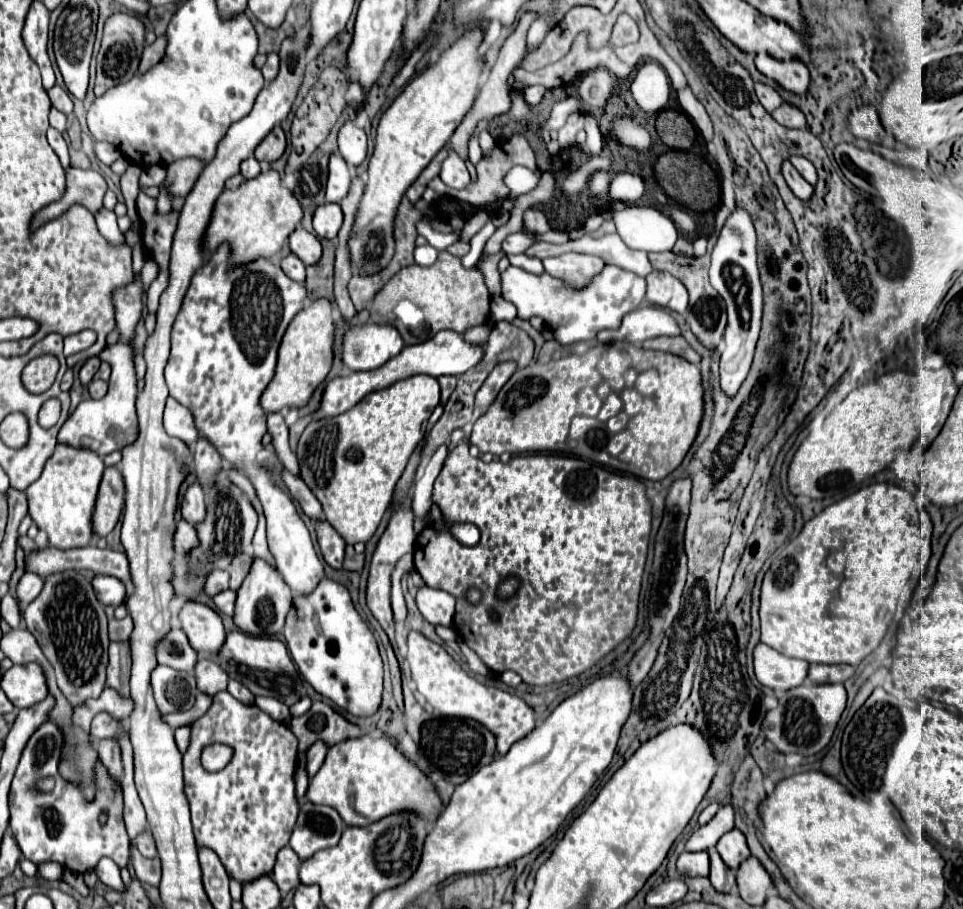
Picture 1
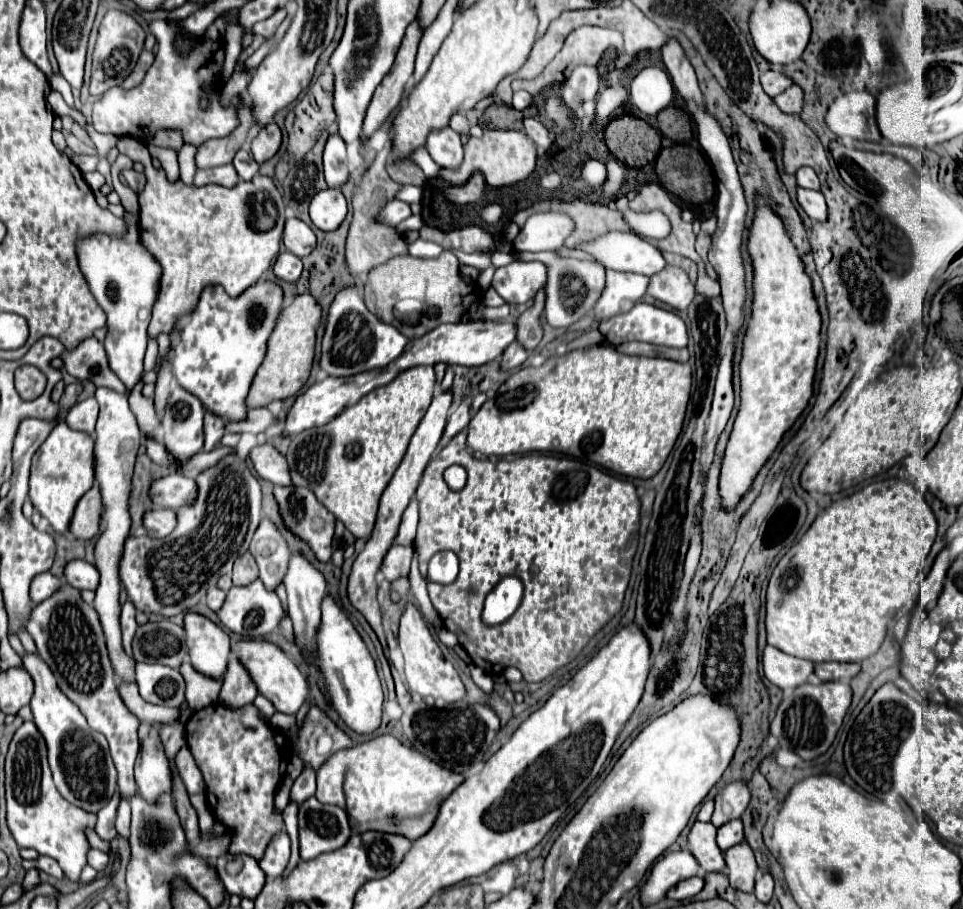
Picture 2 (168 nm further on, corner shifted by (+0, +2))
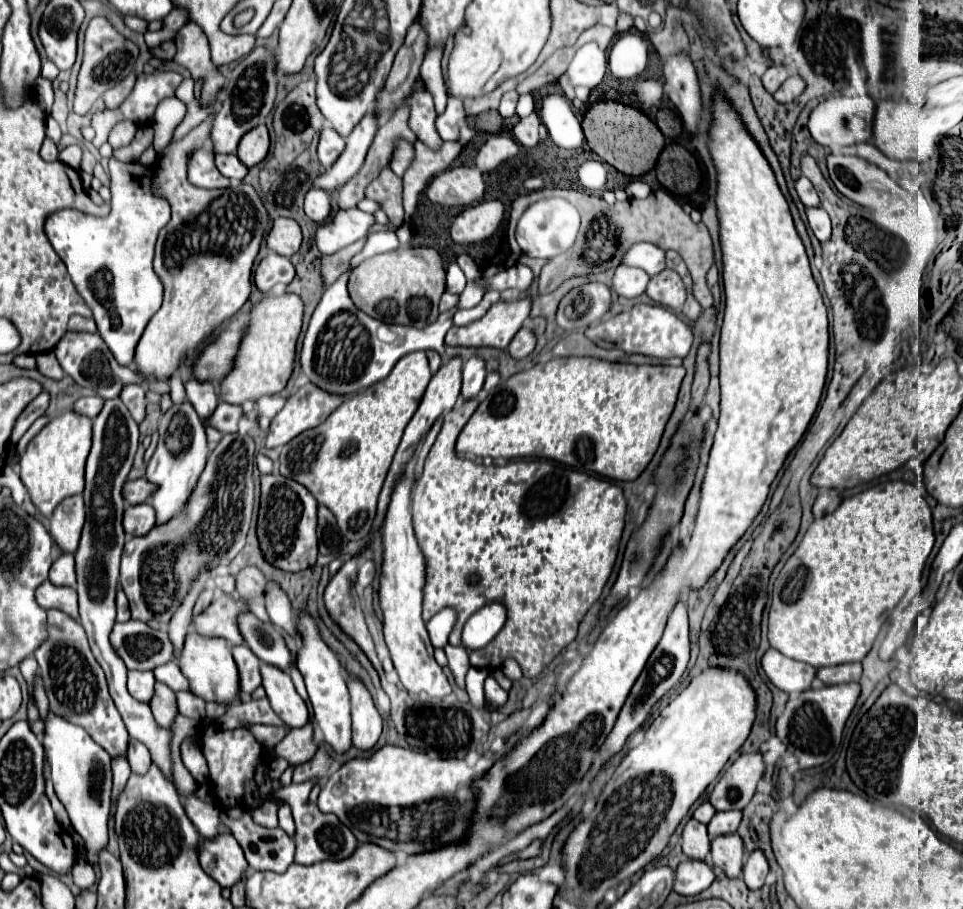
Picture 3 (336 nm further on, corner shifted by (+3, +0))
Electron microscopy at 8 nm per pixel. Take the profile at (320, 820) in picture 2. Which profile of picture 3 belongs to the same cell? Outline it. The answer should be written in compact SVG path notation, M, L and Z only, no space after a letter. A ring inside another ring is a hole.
M311 777L299 785L289 785L285 789L279 789L272 793L272 798L281 797L285 799L291 809L293 809L293 819L295 819L295 843L297 843L297 853L295 853L295 863L299 865L313 865L319 861L341 861L353 855L353 851L357 849L357 839L355 835L331 813L321 813L319 807L315 803L309 803L309 793L313 789L313 785L321 785L319 777Z

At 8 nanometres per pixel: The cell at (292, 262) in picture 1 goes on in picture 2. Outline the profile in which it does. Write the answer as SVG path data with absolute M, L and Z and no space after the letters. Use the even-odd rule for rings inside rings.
M284 251L284 253L278 255L278 259L274 263L274 275L278 279L298 281L300 279L300 273L302 273L302 261L294 253Z

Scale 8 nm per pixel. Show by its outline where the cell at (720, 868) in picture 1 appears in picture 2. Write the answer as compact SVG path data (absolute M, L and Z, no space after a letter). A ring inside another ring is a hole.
M696 821L688 835L688 841L690 841L690 851L694 853L704 871L722 873L726 869L724 855L716 845L716 827L712 823Z

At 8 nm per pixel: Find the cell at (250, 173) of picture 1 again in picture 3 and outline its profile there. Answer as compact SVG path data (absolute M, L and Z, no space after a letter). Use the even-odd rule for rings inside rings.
M215 155L215 165L221 175L233 181L241 181L247 175L247 167L237 159L237 155Z

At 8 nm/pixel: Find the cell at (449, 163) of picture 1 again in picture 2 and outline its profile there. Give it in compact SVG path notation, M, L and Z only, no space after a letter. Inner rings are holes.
M450 127L430 133L428 141L426 141L426 149L428 149L430 157L442 169L458 169L458 165L462 165L460 135L456 131L452 131Z

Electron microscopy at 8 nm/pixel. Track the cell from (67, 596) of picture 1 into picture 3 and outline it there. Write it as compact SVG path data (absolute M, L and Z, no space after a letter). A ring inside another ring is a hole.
M55 609L47 611L47 623L49 639L35 651L35 657L41 667L45 693L49 697L49 711L67 719L69 723L83 727L91 735L91 739L95 739L95 743L99 743L111 757L125 755L129 741L127 729L119 711L115 711L115 703L107 689L107 679L91 653L81 623Z

